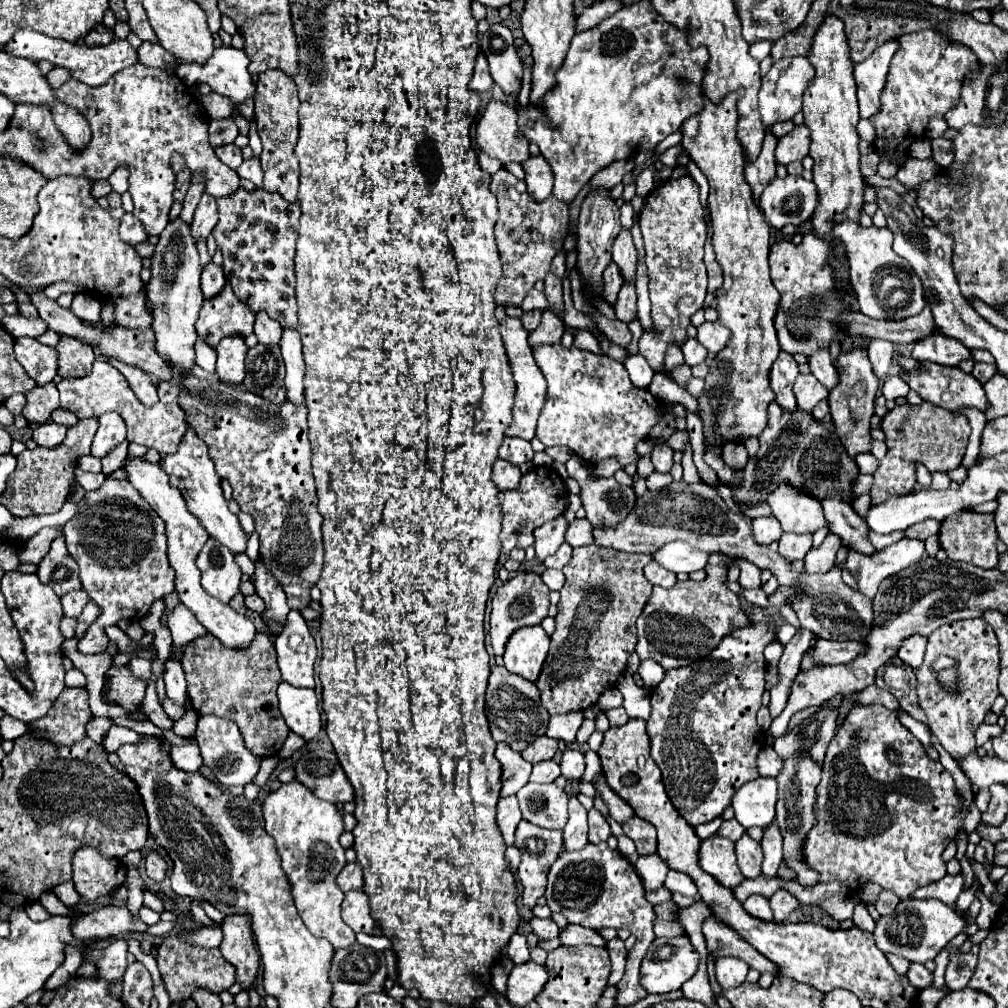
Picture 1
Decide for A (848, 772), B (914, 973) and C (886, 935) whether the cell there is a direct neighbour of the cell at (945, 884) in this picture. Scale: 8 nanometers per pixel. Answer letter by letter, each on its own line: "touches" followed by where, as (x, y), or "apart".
A: touches (929, 883)
B: apart
C: touches (933, 898)

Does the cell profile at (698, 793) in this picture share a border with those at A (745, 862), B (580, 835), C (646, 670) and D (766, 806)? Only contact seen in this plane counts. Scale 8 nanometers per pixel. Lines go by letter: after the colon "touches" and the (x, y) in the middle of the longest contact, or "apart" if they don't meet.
A: apart
B: apart
C: touches (660, 682)
D: touches (740, 788)

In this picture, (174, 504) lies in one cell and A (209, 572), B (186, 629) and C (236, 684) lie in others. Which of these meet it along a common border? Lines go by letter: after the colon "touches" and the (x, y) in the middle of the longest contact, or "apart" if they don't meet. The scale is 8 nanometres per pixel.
A: touches (200, 576)
B: touches (195, 617)
C: touches (231, 647)

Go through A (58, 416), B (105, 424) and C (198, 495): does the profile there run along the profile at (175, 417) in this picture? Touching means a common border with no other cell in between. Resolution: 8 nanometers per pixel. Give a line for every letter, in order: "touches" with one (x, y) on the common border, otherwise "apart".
A: touches (70, 410)
B: touches (120, 415)
C: touches (178, 444)

